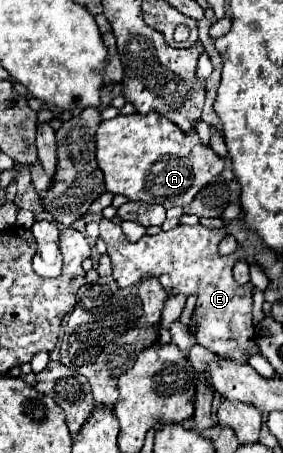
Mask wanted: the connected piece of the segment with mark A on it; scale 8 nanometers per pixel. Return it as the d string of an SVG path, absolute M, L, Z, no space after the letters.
M159 113L117 115L115 119L103 121L95 147L107 191L131 201L161 203L165 209L193 201L199 189L225 167L225 159L209 145L203 145L197 131L193 135L181 133L173 121L165 121Z

